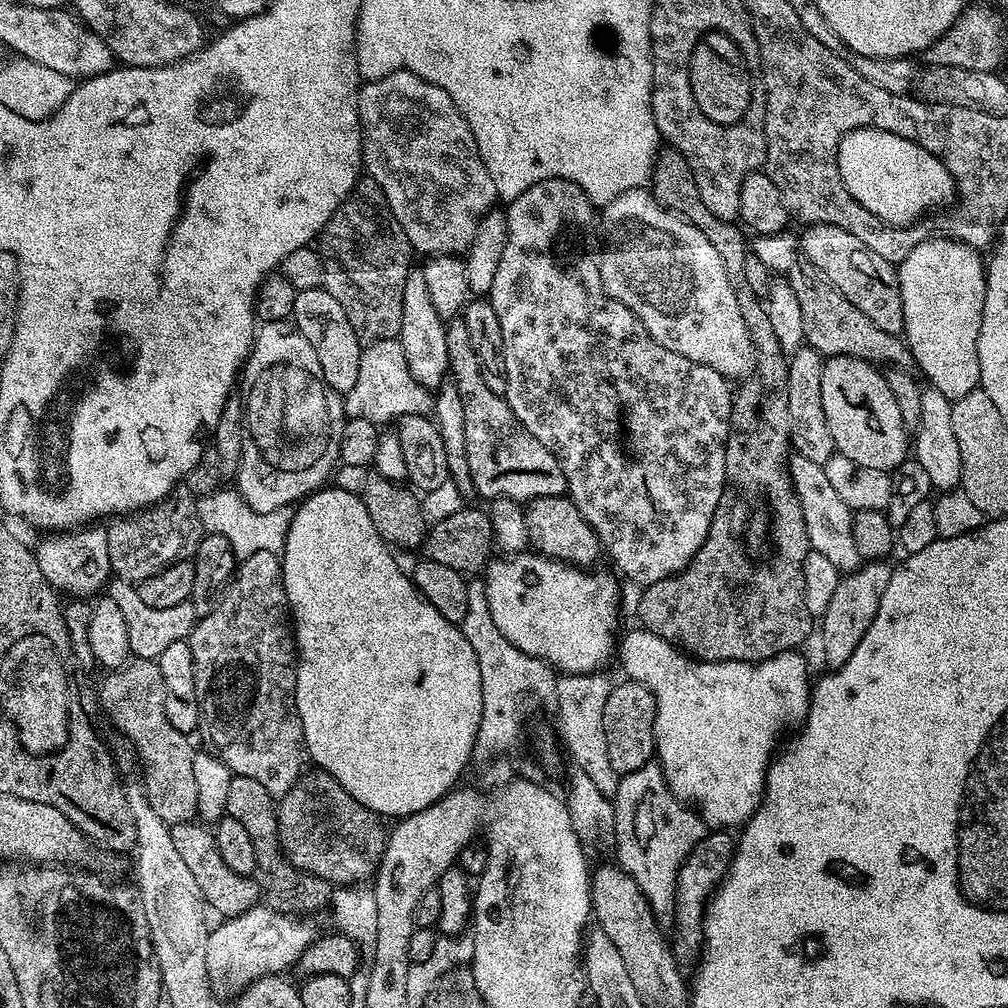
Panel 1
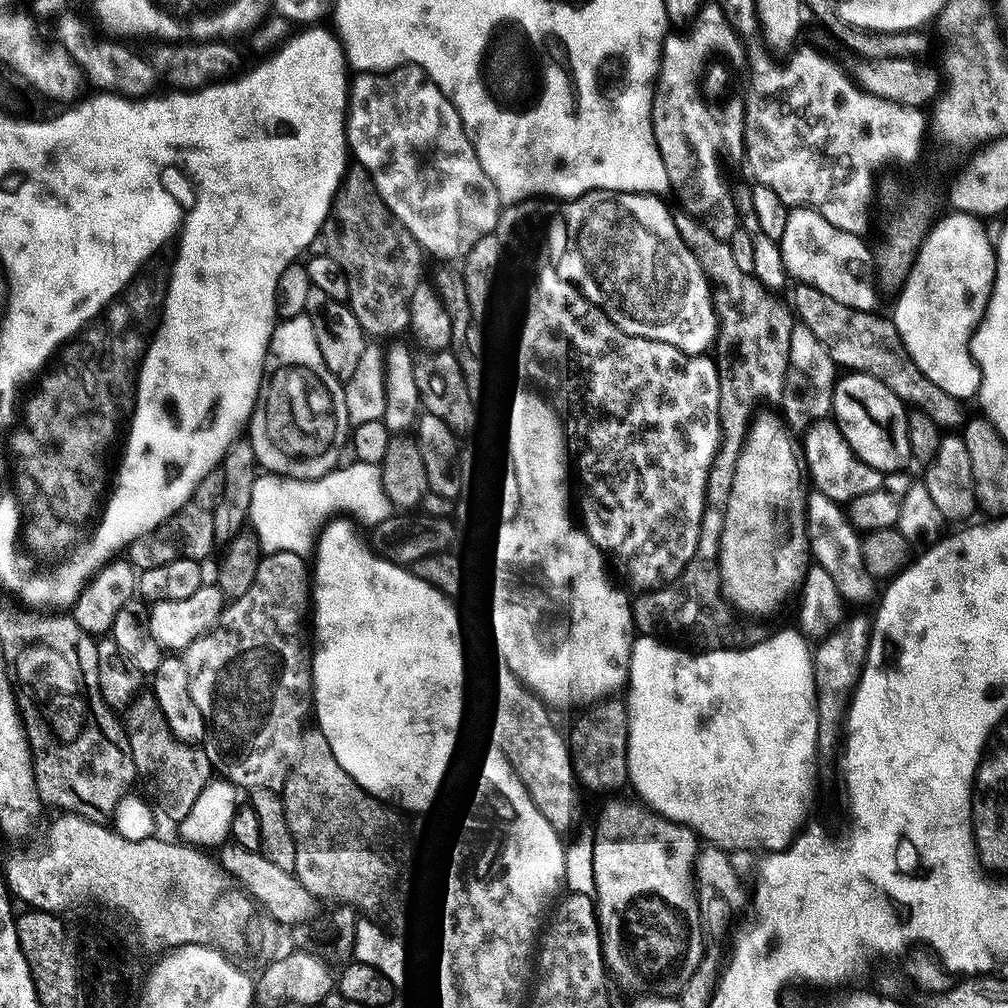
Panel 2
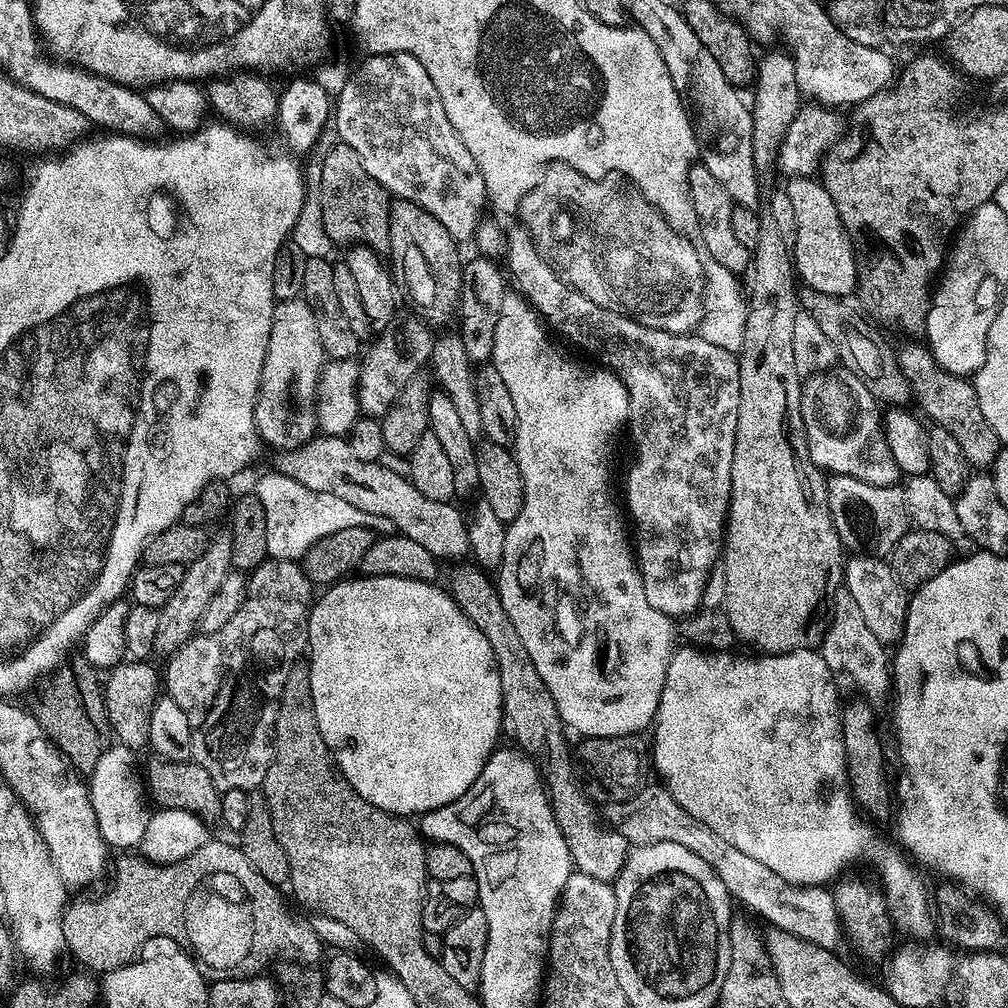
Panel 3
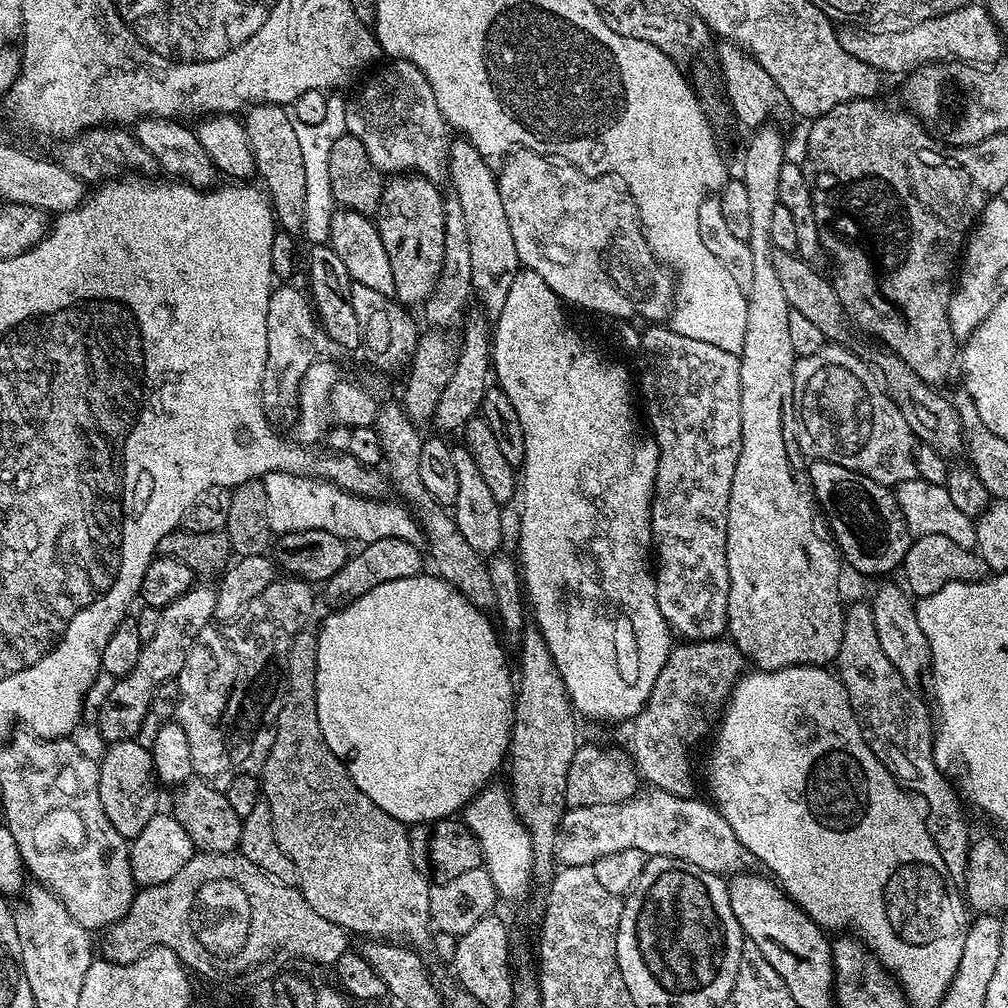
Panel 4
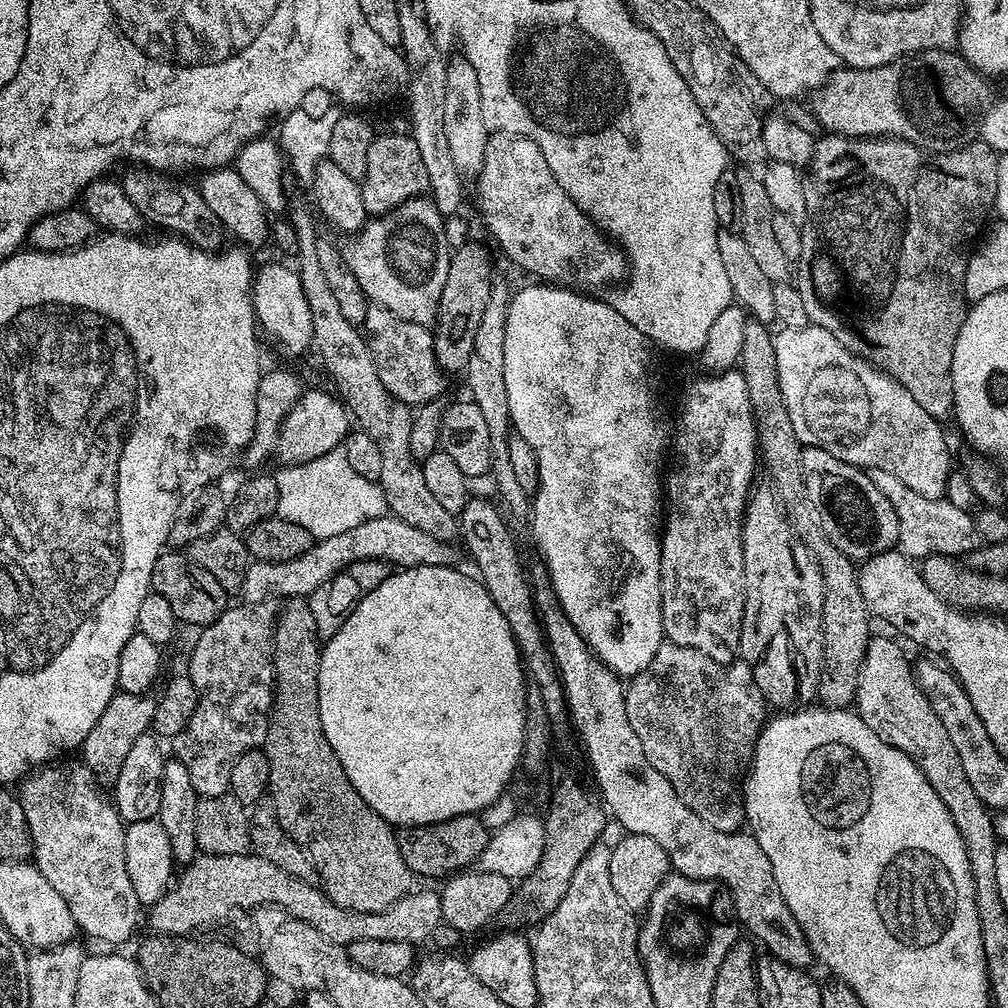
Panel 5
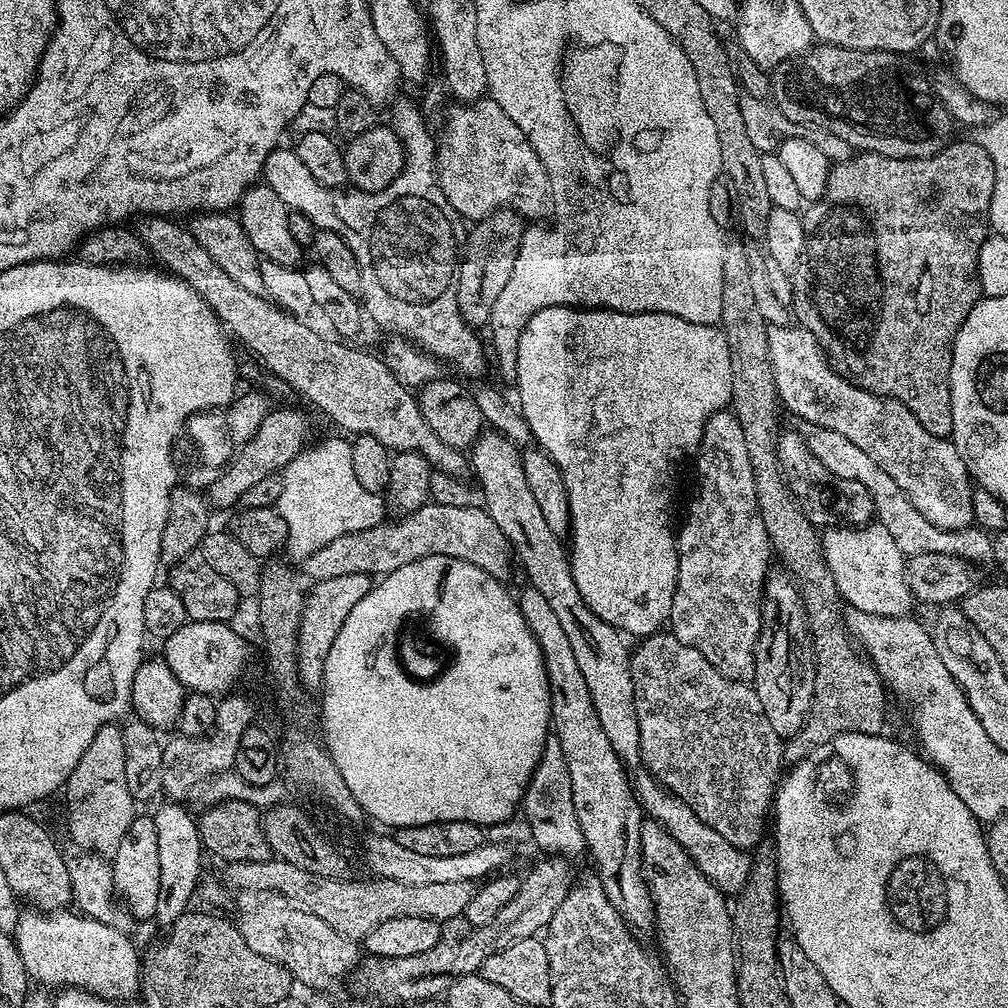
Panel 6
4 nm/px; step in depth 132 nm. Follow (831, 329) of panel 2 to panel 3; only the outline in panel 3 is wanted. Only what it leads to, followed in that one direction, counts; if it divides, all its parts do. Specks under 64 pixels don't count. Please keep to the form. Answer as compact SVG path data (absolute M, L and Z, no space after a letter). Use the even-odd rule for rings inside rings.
M923 343L902 345L896 352L896 361L908 383L908 391L914 404L916 400L915 407L925 417L928 415L935 427L950 430L950 434L954 434L958 446L962 446L962 454L966 454L969 465L976 467L977 464L977 469L987 469L1002 450L1002 445L990 422L986 422L982 406L978 406L975 383L963 376L950 374L945 368L938 366L938 362Z

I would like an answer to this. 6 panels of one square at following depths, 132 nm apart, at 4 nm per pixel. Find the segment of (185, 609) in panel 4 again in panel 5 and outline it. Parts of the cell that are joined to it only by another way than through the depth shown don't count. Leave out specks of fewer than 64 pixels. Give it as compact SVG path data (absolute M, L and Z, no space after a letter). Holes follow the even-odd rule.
M117 691L116 695L110 698L106 710L102 710L102 718L98 718L90 734L86 734L82 745L82 753L84 752L82 763L95 774L101 785L115 785L119 778L119 771L122 770L122 764L130 753L130 748L134 746L134 742L140 735L149 731L156 716L157 703L150 697L151 695L148 694L135 696L129 692Z

